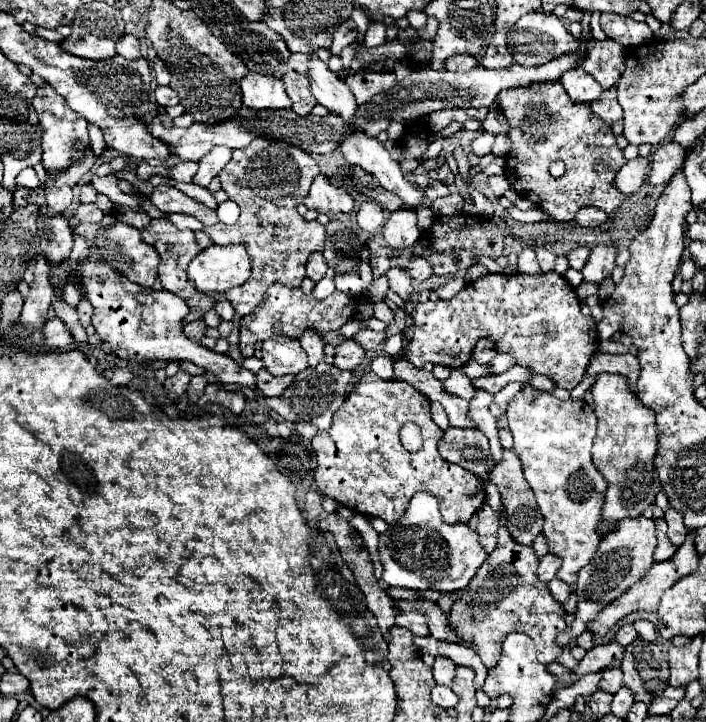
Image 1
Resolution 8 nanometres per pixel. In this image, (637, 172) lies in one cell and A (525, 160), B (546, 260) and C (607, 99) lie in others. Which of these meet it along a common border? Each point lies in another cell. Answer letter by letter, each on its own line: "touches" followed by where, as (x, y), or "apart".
A: touches (615, 177)
B: apart
C: apart

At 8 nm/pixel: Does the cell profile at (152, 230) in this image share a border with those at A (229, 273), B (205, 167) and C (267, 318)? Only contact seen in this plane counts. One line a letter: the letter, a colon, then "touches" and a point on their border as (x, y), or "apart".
A: touches (190, 278)
B: apart
C: apart

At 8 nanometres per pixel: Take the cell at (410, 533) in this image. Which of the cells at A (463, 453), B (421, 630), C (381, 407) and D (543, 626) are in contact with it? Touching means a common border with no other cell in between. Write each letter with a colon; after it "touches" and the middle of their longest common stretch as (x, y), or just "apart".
A: apart
B: apart
C: touches (437, 505)
D: touches (475, 572)

